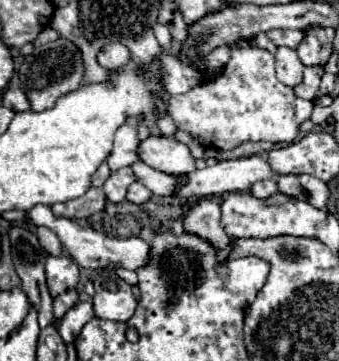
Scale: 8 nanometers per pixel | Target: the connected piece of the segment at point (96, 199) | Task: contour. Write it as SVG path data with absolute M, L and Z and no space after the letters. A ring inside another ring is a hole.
M103 162L93 176L93 186L89 188L89 192L85 192L83 196L75 198L75 200L69 200L63 204L53 204L51 210L55 212L55 216L67 216L67 218L87 218L87 216L99 212L107 202L103 184L109 176L111 176L109 166L107 166L107 162Z

